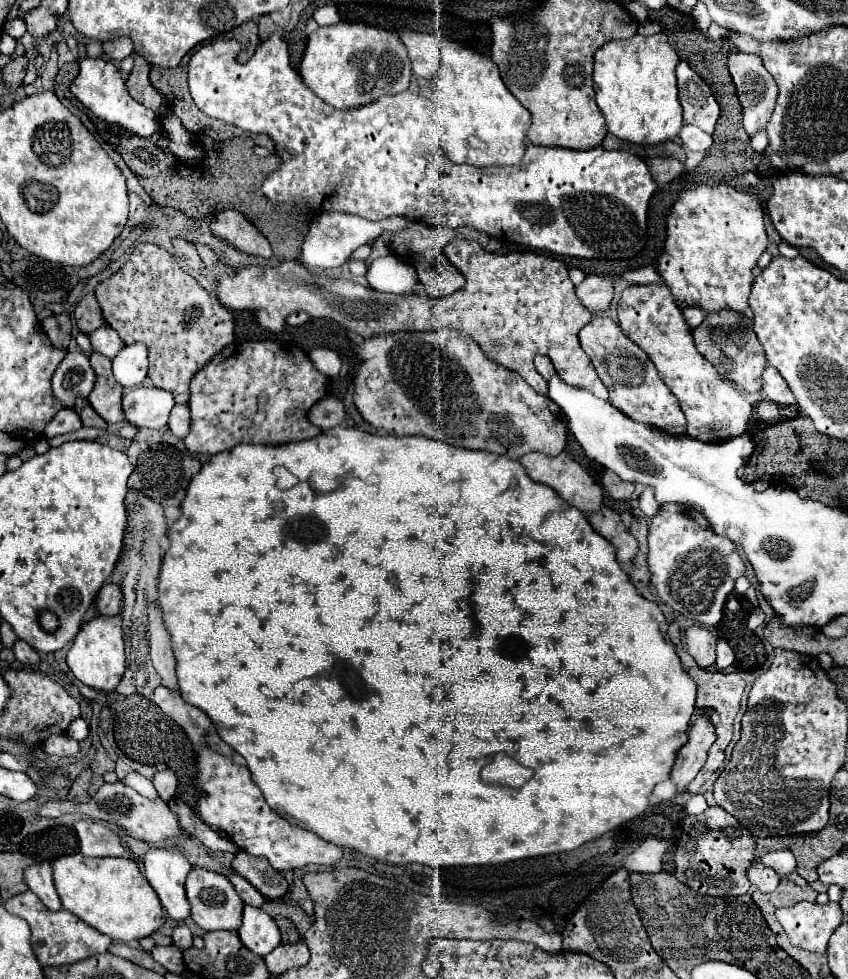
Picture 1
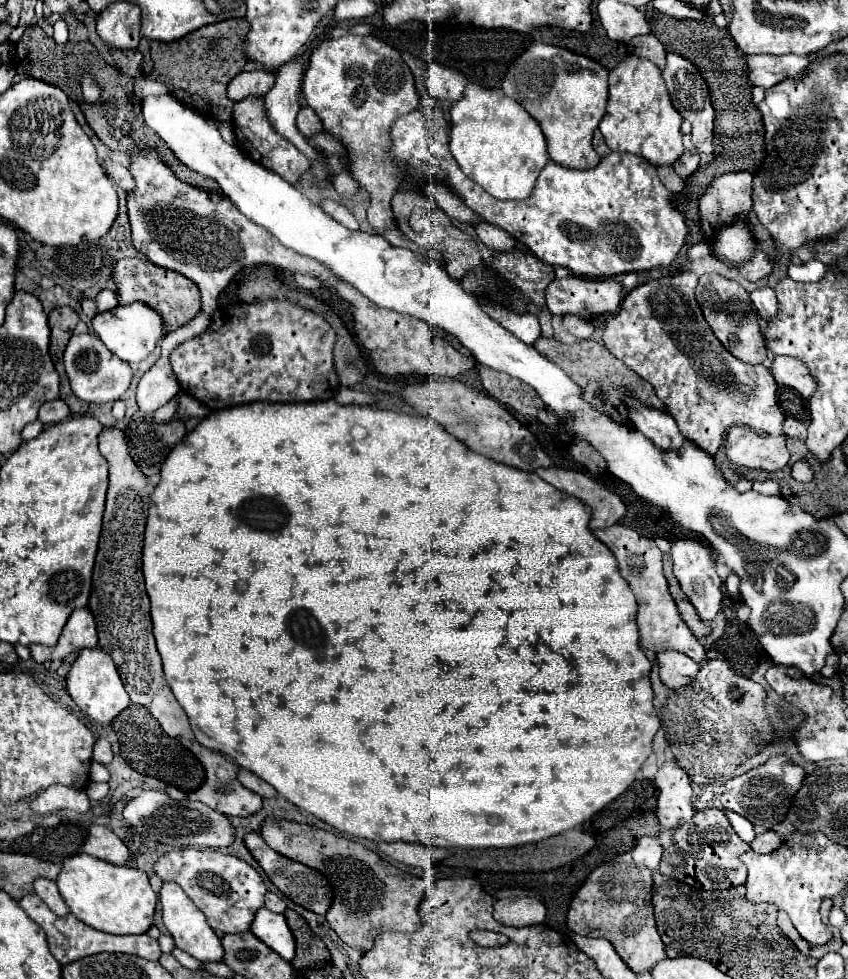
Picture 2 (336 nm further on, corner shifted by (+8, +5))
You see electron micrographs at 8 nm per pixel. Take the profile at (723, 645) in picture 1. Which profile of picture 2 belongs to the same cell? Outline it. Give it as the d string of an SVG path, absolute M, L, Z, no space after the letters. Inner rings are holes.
M613 524L603 530L593 532L603 544L609 546L609 550L615 554L619 562L621 576L629 582L631 592L637 598L639 610L637 610L637 626L641 634L641 646L651 650L651 652L661 652L661 650L677 650L693 658L695 662L703 662L707 650L699 644L699 640L689 632L685 622L681 620L677 606L673 604L673 598L667 592L667 580L663 576L663 562L661 562L661 550L655 546L653 540L641 536L639 532Z

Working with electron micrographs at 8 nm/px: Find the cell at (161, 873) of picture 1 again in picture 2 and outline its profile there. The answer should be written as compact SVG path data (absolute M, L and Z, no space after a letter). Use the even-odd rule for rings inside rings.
M163 882L161 890L159 890L159 900L161 900L161 910L163 910L163 924L171 932L175 944L181 950L189 952L193 958L197 958L201 962L205 962L205 960L221 960L221 956L223 956L221 940L209 928L209 924L207 924L205 916L201 914L201 910L195 908L195 904L187 898L187 894L175 882Z

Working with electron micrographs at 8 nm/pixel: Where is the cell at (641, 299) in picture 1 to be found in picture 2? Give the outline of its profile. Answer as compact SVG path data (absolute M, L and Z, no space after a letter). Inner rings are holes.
M677 274L677 276L659 278L659 280L649 280L633 288L623 298L619 312L605 326L605 332L603 332L605 346L615 358L619 358L627 368L637 372L643 380L647 380L655 388L657 396L665 402L669 414L675 418L681 434L687 440L691 440L693 444L697 444L711 456L719 452L719 444L725 444L727 458L739 466L767 472L780 470L788 464L790 452L787 449L786 435L783 431L785 418L775 398L777 384L769 368L765 368L763 364L757 364L757 366L741 364L741 360L731 356L723 348L723 344L713 336L695 300L697 282L699 278L695 274Z

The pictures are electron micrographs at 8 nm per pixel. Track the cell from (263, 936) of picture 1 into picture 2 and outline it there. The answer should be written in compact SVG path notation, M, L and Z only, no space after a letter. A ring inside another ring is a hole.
M259 908L251 924L251 932L273 952L277 952L285 962L293 960L295 940L283 914L273 914L267 908Z

